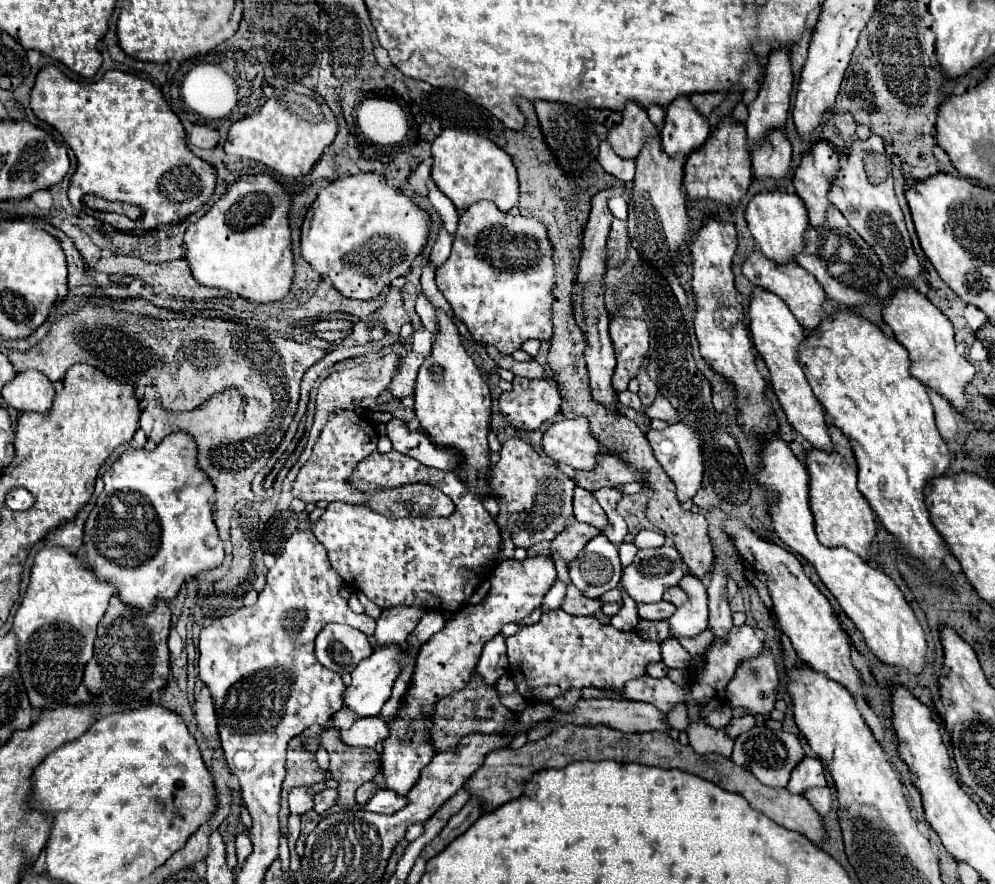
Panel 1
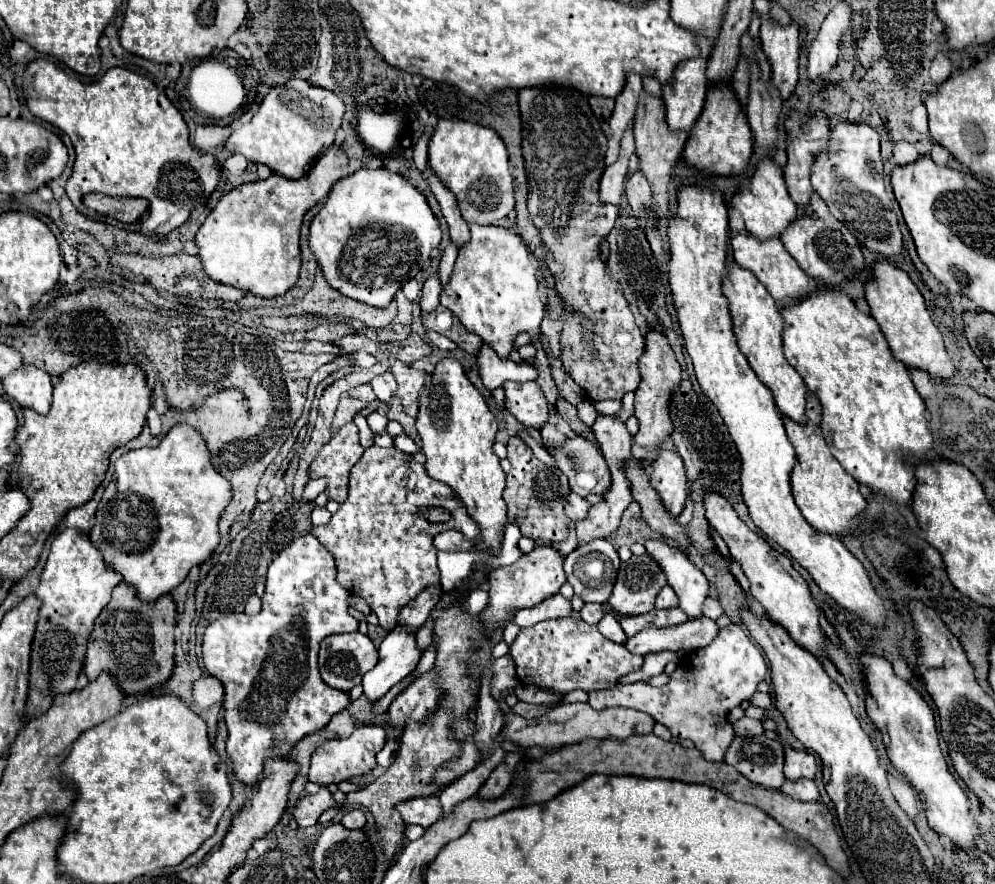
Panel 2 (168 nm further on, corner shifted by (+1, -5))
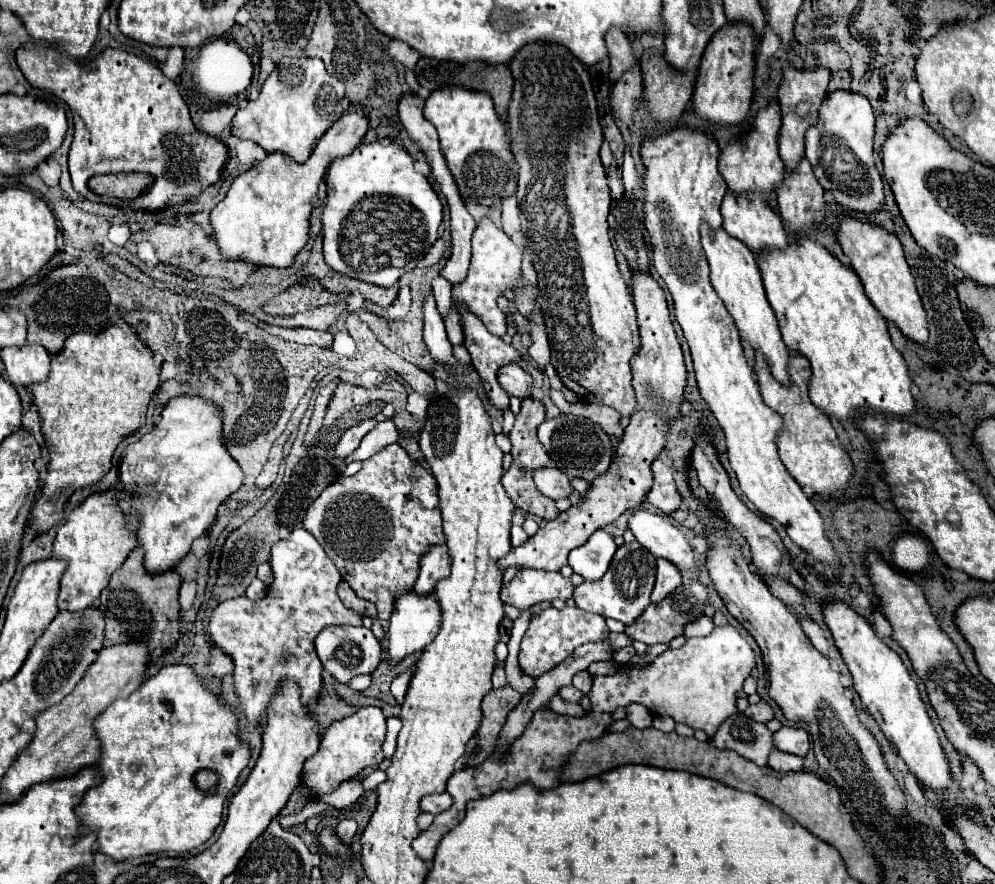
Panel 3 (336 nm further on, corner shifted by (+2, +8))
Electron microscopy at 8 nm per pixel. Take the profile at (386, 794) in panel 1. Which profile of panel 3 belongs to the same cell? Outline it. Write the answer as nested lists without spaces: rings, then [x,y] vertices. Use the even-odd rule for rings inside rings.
[[[449,793],[427,795],[427,797],[423,797],[423,801],[421,801],[421,809],[427,811],[427,813],[433,813],[433,815],[437,815],[437,813],[441,813],[441,811],[447,811],[451,805],[453,805],[453,799],[451,799]]]

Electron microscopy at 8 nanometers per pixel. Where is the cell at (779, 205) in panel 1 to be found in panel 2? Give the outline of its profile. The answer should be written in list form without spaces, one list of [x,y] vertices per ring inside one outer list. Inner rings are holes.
[[[762,160],[756,166],[756,172],[754,172],[750,184],[742,186],[738,190],[738,194],[732,198],[732,208],[736,208],[742,214],[746,230],[762,242],[766,242],[770,238],[780,238],[788,230],[788,226],[794,224],[796,214],[798,214],[798,206],[792,202],[792,198],[786,190],[782,170],[772,160]]]

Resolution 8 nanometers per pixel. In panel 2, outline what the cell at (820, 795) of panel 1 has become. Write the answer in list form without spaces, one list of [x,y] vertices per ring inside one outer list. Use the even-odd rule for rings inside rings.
[[[786,780],[780,790],[798,802],[818,802],[820,800],[820,792],[818,792],[814,780],[800,780],[800,782]]]

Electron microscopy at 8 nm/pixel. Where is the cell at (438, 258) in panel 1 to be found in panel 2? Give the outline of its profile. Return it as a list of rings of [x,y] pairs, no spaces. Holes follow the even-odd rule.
[[[436,272],[436,274],[428,276],[428,280],[422,286],[422,300],[420,300],[422,314],[432,312],[440,304],[440,290],[442,290],[442,282],[440,282],[440,276]]]

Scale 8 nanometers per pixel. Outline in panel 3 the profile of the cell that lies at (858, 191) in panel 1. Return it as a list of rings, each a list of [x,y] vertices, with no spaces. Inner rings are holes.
[[[853,91],[827,93],[819,107],[819,121],[805,133],[805,157],[825,191],[831,191],[843,209],[871,217],[885,199],[883,181],[873,163],[875,115],[865,95]]]

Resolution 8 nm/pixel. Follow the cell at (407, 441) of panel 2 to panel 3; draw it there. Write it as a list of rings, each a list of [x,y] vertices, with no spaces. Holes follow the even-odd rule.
[[[381,421],[381,423],[377,423],[375,429],[371,429],[363,437],[359,449],[347,457],[347,463],[365,461],[365,459],[373,457],[375,453],[379,453],[383,447],[387,447],[391,443],[397,443],[397,439],[399,439],[399,431],[397,431],[395,423],[393,421]]]

